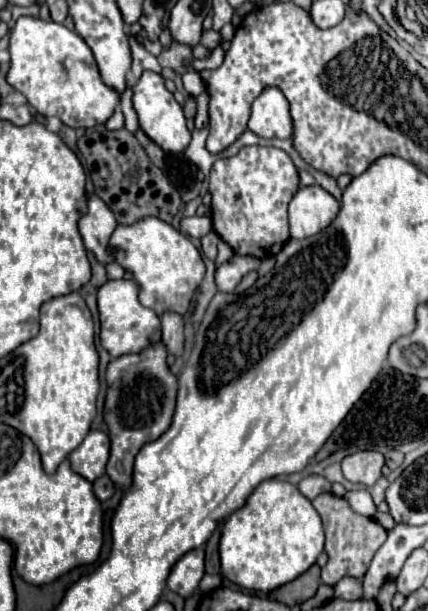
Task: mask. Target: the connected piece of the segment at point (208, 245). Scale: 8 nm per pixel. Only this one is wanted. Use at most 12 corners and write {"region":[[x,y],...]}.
{"region":[[214,231],[202,237],[202,251],[210,261],[216,259]]}

